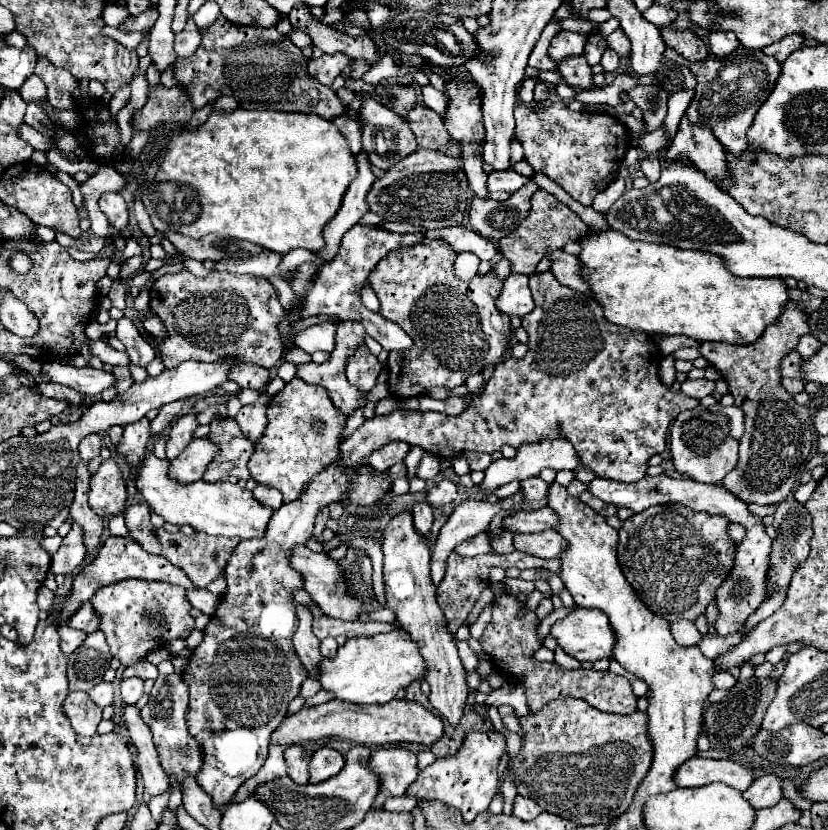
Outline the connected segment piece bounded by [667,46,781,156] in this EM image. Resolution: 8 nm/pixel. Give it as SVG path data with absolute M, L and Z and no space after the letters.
M667 46L667 60L673 64L683 64L691 68L697 86L695 86L695 96L685 110L685 116L691 124L703 124L711 128L713 136L721 142L721 146L731 152L733 156L741 156L747 148L747 130L751 126L751 120L755 118L759 106L767 100L771 94L775 80L781 72L781 66L775 58L765 56L759 50L749 50L745 46L735 48L731 56L725 58L713 58L703 62L689 62L683 56L679 56L673 48Z

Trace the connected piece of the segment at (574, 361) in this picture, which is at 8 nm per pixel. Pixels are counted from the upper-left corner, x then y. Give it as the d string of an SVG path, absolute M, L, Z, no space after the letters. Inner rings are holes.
M551 272L531 274L529 288L533 292L535 308L531 314L523 318L523 328L529 334L529 350L523 358L507 358L501 360L493 376L481 394L473 396L459 416L449 416L443 412L405 412L397 410L385 416L375 416L359 426L347 440L341 442L339 458L335 464L329 464L325 472L319 472L311 484L307 484L307 492L299 496L299 500L283 504L271 518L267 534L259 540L241 540L227 560L225 578L227 592L219 602L211 622L203 630L201 644L193 650L187 668L183 670L183 680L189 686L189 712L187 712L187 730L195 734L197 742L203 748L203 768L197 772L197 784L211 796L217 810L223 810L227 802L235 796L237 788L255 776L261 766L245 766L245 758L225 758L217 750L217 744L227 732L243 738L245 730L253 730L257 744L255 750L269 746L269 738L273 730L287 716L289 702L299 694L301 682L309 676L303 668L299 656L293 650L293 634L297 628L297 612L293 602L293 592L303 588L303 578L295 568L291 568L291 554L295 546L305 546L313 534L315 516L319 508L325 508L333 502L341 502L347 498L351 484L357 478L357 470L367 466L371 452L379 450L389 442L407 442L413 446L421 446L425 452L437 458L457 458L463 452L481 452L493 454L499 452L505 444L515 450L523 444L541 442L545 438L563 436L569 440L585 468L589 468L595 476L621 480L621 482L637 482L645 476L649 468L649 458L661 454L665 450L665 438L669 424L689 408L695 408L699 402L681 392L671 392L671 386L665 386L659 380L659 362L661 352L657 344L643 332L633 332L623 326L613 326L605 320L603 308L593 300L593 296L575 292L555 280ZM245 724L269 724L267 738L263 740L253 726Z

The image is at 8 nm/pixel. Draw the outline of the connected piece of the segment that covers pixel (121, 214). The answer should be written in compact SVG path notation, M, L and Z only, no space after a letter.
M117 192L105 194L99 200L99 208L117 230L123 230L127 226L127 204L121 194L117 194Z

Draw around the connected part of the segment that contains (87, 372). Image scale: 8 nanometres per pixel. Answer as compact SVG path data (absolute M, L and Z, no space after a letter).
M43 362L37 380L43 380L45 376L51 382L65 384L85 396L97 396L105 388L115 384L115 376L109 372L95 368L75 368L71 364L61 364L61 362Z

